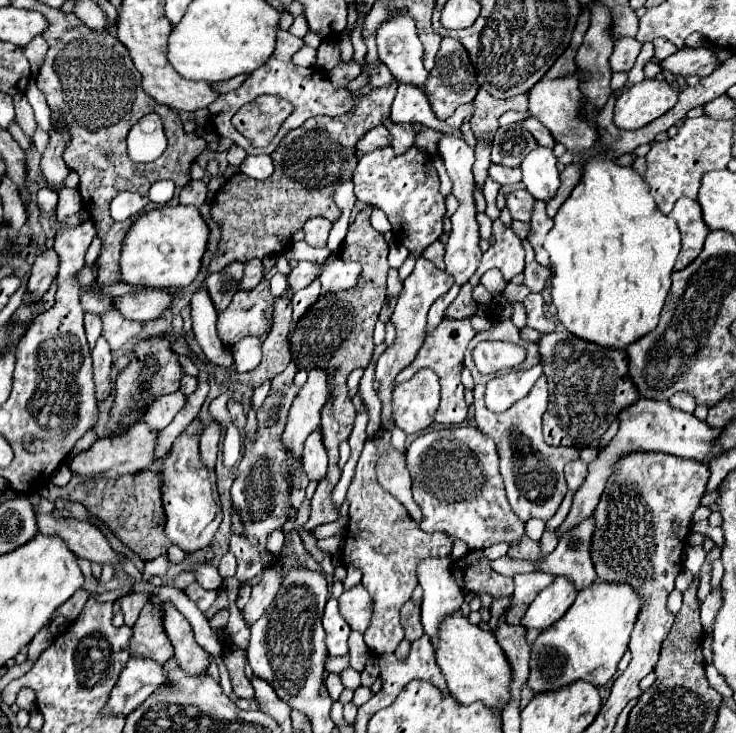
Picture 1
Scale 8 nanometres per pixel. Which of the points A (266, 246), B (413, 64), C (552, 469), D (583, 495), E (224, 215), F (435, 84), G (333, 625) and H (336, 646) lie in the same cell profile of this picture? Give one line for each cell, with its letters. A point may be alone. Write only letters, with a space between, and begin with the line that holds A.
A E
B
C
D
F
G H

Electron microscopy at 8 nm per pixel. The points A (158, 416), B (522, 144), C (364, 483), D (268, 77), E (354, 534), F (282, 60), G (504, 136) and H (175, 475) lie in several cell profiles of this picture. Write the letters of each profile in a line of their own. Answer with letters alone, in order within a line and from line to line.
A
B G
C E
D F
H

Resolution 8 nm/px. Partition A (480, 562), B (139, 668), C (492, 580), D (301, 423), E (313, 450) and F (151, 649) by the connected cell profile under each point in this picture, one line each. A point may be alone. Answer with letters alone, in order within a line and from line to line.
A C
B
D
E
F

